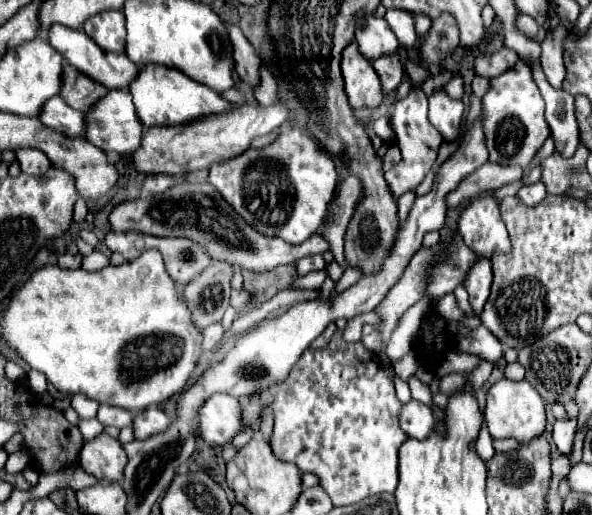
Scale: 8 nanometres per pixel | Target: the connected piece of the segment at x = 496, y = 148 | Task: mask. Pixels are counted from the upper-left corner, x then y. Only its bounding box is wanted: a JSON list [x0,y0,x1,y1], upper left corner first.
[482,62,550,168]

